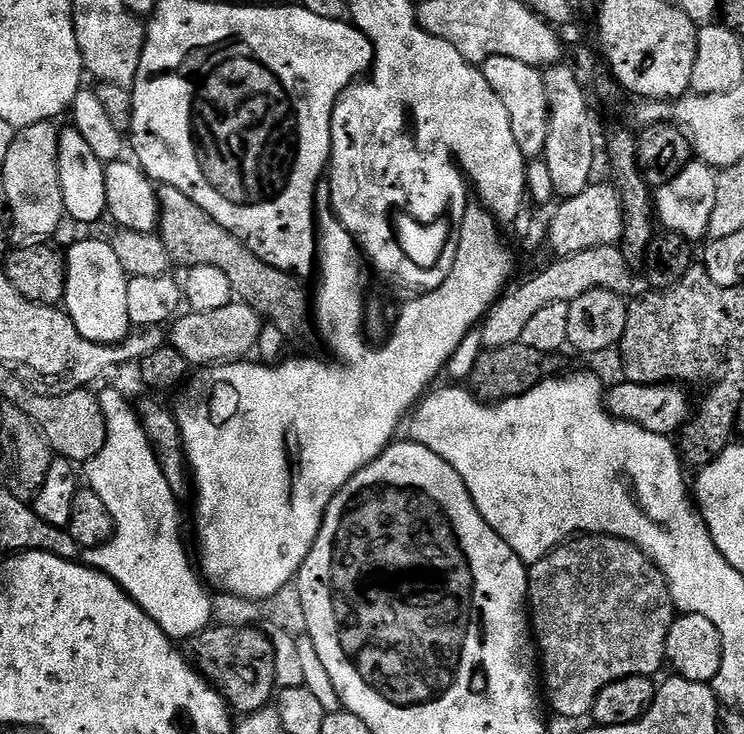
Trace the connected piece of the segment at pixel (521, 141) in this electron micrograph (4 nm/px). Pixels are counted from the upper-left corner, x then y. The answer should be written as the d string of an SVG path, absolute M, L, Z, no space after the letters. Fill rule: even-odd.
M495 56L484 61L482 71L494 94L502 98L506 114L510 114L510 130L514 130L514 142L518 142L518 150L522 150L526 158L543 157L548 133L548 99L544 81L541 79L541 69L529 68L526 62L518 62L518 58ZM524 72L532 80L523 80Z

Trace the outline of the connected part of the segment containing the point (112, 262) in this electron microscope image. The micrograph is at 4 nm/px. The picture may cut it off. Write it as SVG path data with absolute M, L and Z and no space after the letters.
M107 239L80 240L66 252L62 308L78 326L82 338L99 344L120 344L133 331L126 299L129 279Z

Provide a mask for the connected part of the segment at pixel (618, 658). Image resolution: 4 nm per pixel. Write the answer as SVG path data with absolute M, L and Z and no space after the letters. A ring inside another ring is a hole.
M580 534L559 544L553 552L547 552L528 568L528 606L530 623L538 645L538 656L542 661L542 688L548 691L548 700L552 708L560 716L588 716L595 704L595 699L604 687L610 683L631 676L655 677L655 672L666 664L666 638L670 634L670 626L678 615L674 602L670 598L668 579L660 572L660 568L641 548L626 542L617 536L598 536L595 534Z

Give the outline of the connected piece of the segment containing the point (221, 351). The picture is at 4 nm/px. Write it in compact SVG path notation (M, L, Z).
M233 302L221 306L219 310L210 310L209 312L188 310L179 318L171 321L170 347L178 350L178 354L182 354L182 358L186 358L188 365L195 366L200 370L211 368L217 364L234 364L255 353L261 327L261 316L249 304Z

